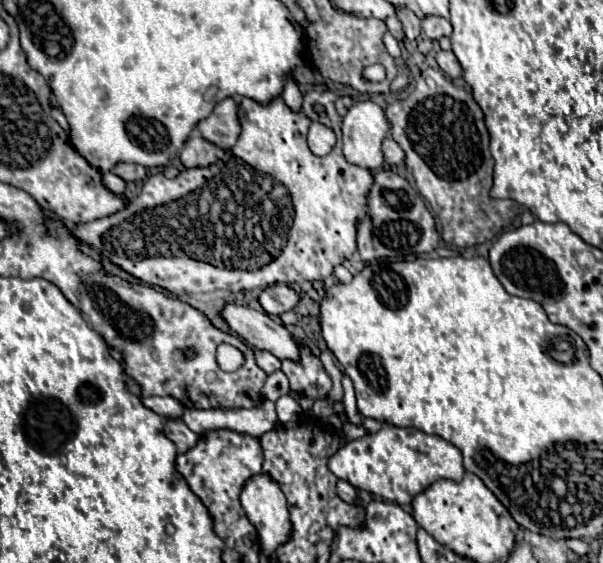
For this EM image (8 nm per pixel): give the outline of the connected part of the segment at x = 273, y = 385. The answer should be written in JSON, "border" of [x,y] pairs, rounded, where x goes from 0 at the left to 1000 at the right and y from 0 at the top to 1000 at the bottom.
{"border":[[[458,659],[458,663],[444,666],[441,677],[438,677],[438,687],[434,687],[434,694],[431,694],[431,702],[434,702],[438,709],[444,709],[444,712],[458,712],[461,705],[478,702],[478,698],[481,698],[478,673],[474,673],[474,666],[471,666],[468,659]]]}

